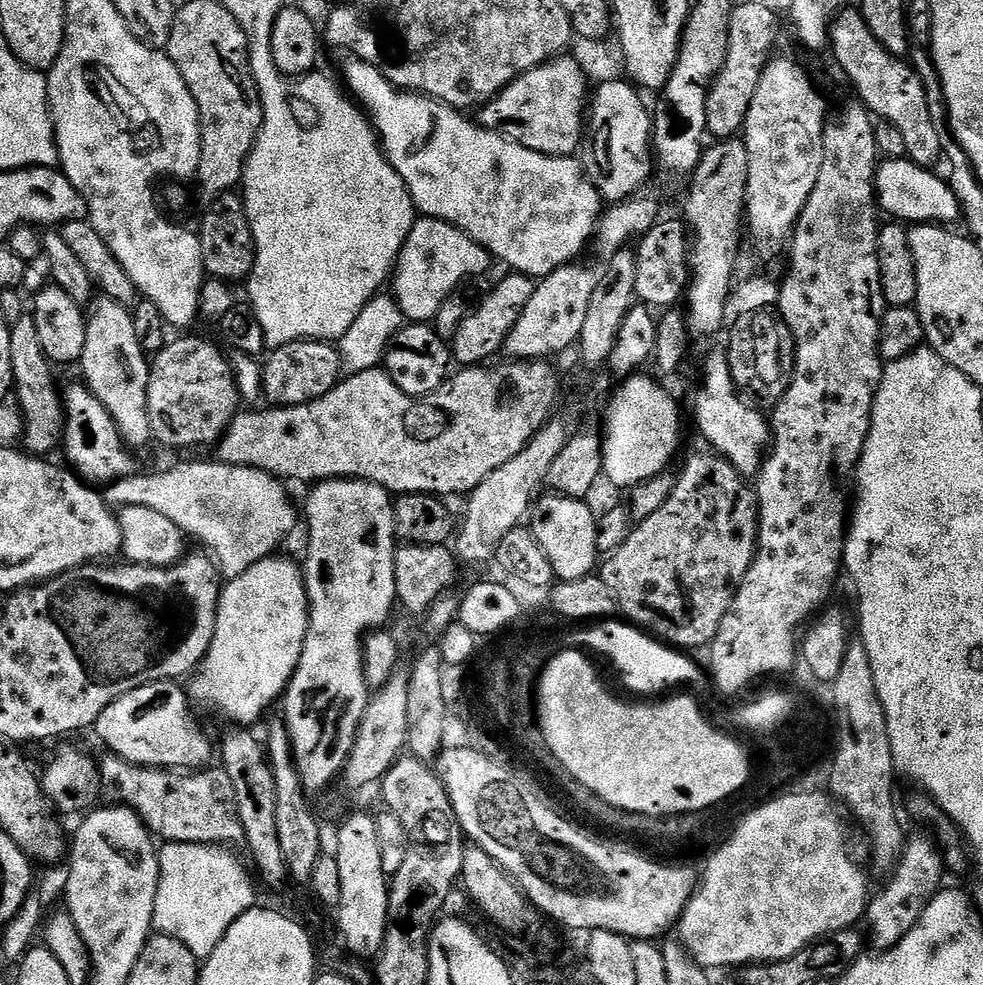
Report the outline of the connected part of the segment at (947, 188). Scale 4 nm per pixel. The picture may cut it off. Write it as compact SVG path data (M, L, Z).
M881 159L876 165L876 202L881 213L888 218L895 218L909 225L934 224L937 226L952 226L961 219L960 204L954 196L951 186L943 175L935 176L935 171L918 166L912 160Z

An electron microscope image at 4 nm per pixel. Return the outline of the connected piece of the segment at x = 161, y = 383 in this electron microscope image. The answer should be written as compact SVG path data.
M192 334L181 335L181 340L166 345L150 364L150 426L153 437L168 448L204 448L219 441L242 404L229 357L220 353L218 345L188 335Z

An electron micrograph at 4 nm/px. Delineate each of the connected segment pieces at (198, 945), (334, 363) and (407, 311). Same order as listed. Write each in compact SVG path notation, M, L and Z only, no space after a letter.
M169 843L163 847L158 852L160 881L152 927L159 935L178 938L197 958L206 958L222 942L232 923L257 903L256 888L247 870L227 847Z
M295 340L289 344L284 344L280 348L271 349L267 356L268 361L265 359L262 364L264 370L264 396L267 399L272 399L271 403L276 406L289 408L306 402L314 402L325 396L342 379L340 353L331 343L323 340Z
M433 216L417 219L412 225L410 234L402 246L400 256L396 259L394 269L394 284L396 280L396 292L394 299L396 305L402 310L405 321L414 324L428 324L435 321L438 310L442 310L442 302L450 298L450 294L462 281L469 276L483 276L489 270L490 257L488 252L474 238L470 238L460 228L448 224L444 220L435 220Z

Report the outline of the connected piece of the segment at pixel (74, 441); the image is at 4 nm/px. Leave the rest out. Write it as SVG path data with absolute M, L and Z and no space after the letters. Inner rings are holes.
M77 382L68 393L62 396L64 409L64 433L62 450L68 455L67 463L71 471L81 480L92 486L107 486L117 480L125 480L137 471L132 461L129 445L118 434L118 426L114 426L114 418L98 402L93 392L89 392L83 383Z

